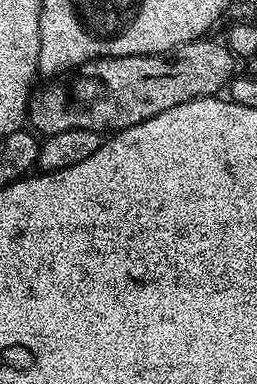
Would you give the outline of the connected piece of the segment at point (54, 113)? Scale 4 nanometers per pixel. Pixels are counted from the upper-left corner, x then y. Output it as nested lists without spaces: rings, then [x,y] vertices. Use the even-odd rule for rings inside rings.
[[[209,40],[189,41],[164,55],[100,57],[89,61],[81,66],[70,85],[45,83],[42,89],[34,88],[29,98],[28,124],[33,124],[32,128],[41,135],[72,129],[120,131],[179,103],[218,96],[238,72],[239,61],[220,40]]]

